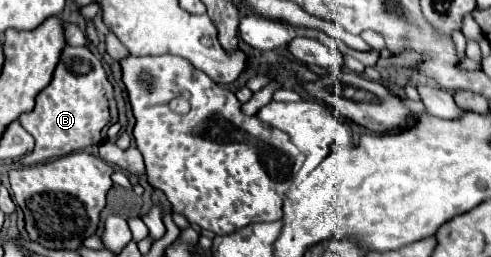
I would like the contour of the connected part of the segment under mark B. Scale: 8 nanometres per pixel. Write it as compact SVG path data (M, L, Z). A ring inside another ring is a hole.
M67 45L61 51L53 81L37 95L35 109L19 117L19 123L35 139L35 149L23 157L25 165L43 163L105 141L107 129L117 123L117 107L101 61L87 47Z

